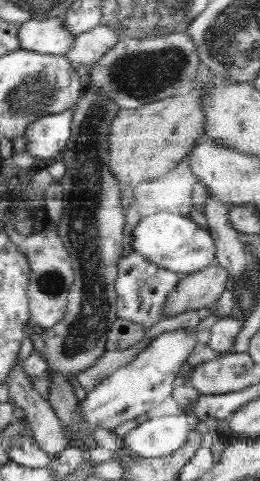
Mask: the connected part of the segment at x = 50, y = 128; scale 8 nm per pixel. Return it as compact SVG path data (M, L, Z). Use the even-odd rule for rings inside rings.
M71 109L60 113L42 115L36 122L31 122L22 135L22 138L26 139L25 151L28 151L34 157L40 157L40 159L50 159L56 153L60 155L60 153L64 152L71 135L72 113L73 111Z

